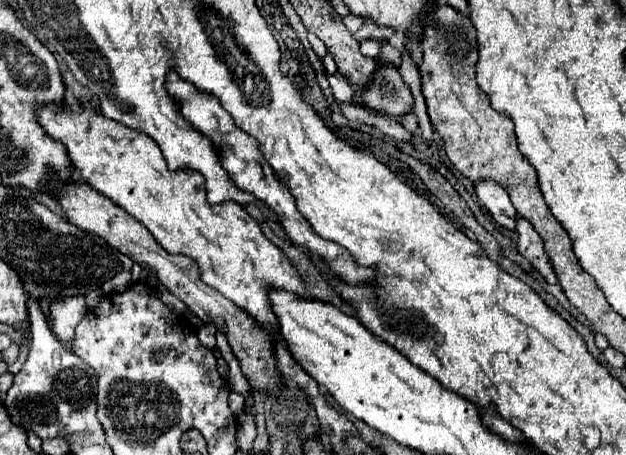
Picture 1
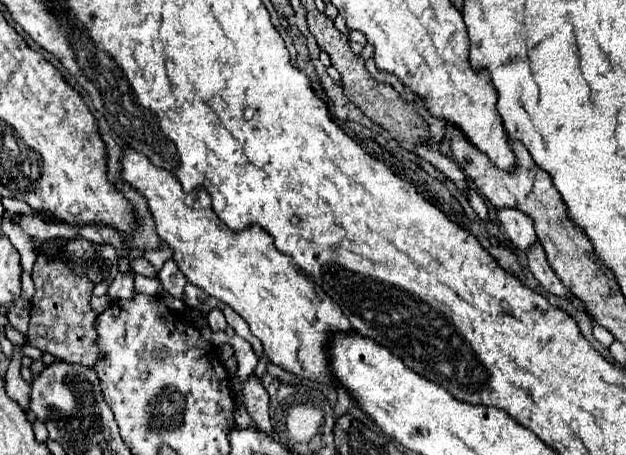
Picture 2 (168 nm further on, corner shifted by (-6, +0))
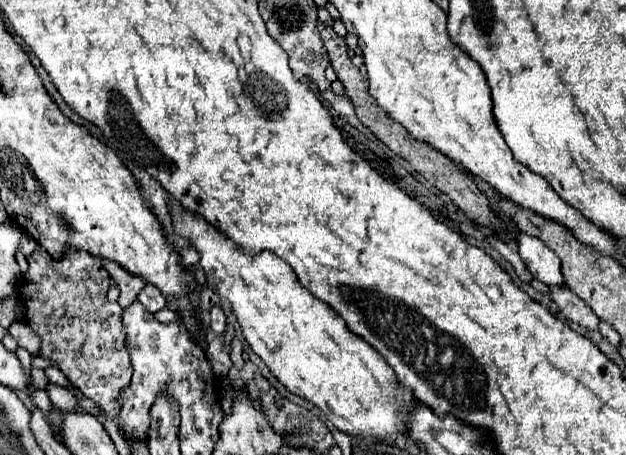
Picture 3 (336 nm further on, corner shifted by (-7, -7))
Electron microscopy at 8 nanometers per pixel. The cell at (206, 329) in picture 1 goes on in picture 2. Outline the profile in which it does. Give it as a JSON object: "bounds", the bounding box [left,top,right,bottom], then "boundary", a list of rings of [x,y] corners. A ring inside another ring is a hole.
{"bounds":[207,309,225,333],"boundary":[[[211,309],[211,313],[207,315],[207,323],[209,323],[213,333],[225,329],[225,317],[223,317],[223,313],[219,309]]]}

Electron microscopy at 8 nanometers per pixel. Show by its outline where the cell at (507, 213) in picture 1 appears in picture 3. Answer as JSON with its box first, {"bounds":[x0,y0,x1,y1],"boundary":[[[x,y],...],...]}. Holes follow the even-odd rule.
{"bounds":[518,234,564,288],"boundary":[[[520,234],[518,236],[518,252],[536,280],[544,282],[550,288],[564,286],[560,258],[548,246],[544,246],[538,238]]]}

